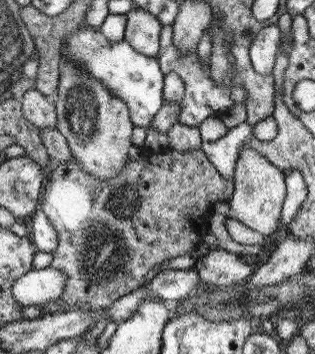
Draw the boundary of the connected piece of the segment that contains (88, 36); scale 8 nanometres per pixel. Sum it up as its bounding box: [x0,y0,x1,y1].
[68,29,164,129]

